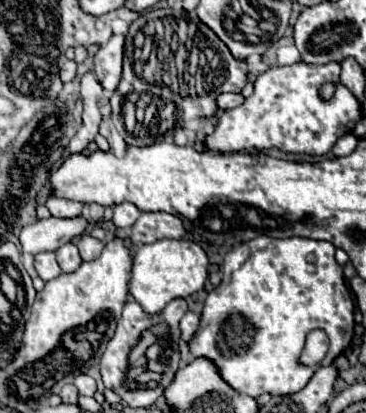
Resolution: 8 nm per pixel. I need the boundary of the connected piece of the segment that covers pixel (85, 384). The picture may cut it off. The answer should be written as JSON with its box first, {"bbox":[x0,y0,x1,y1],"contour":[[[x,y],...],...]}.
{"bbox":[75,375,95,397],"contour":[[[79,375],[79,377],[75,379],[75,385],[77,385],[77,389],[79,389],[79,395],[93,397],[93,393],[95,393],[95,381],[93,381],[93,377],[89,377],[89,375]]]}

